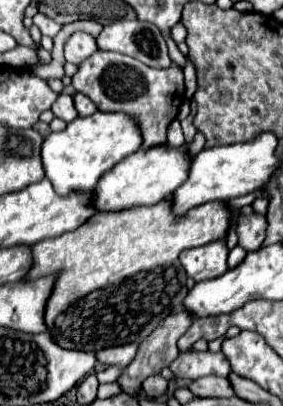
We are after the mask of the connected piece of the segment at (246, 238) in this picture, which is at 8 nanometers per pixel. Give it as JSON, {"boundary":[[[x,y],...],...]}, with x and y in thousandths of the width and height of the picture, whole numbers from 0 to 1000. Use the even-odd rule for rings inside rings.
{"boundary":[[[890,522],[841,532],[841,601],[862,616],[912,616],[940,581],[940,527]]]}

